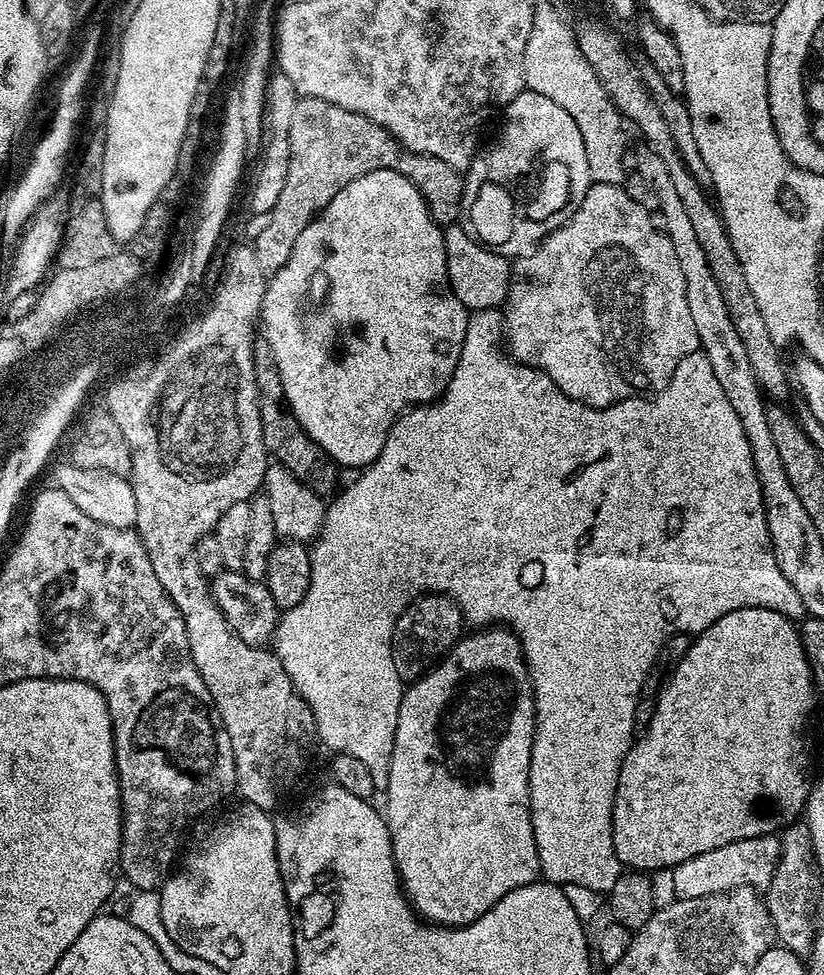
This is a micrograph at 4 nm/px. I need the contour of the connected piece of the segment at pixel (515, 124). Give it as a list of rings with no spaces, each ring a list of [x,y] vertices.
[[[525,90],[514,97],[510,103],[504,105],[502,115],[504,115],[504,125],[501,126],[500,133],[496,136],[496,141],[488,149],[485,147],[483,151],[475,156],[472,160],[472,165],[466,170],[466,175],[463,177],[464,193],[462,208],[466,216],[468,212],[467,227],[481,244],[492,249],[493,252],[499,252],[501,256],[519,258],[531,252],[548,233],[560,227],[565,218],[573,216],[579,210],[582,198],[586,198],[588,189],[592,187],[594,181],[590,178],[590,166],[586,166],[586,146],[582,142],[582,134],[578,131],[578,122],[574,122],[574,118],[570,118],[570,114],[566,114],[566,110],[562,110],[562,106],[558,106],[558,102],[546,98],[546,94]]]

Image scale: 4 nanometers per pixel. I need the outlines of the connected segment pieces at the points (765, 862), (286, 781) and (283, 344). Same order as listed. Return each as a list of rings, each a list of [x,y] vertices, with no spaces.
[[[775,835],[742,838],[738,842],[718,846],[718,850],[706,850],[706,854],[686,858],[686,862],[676,865],[670,872],[672,888],[681,900],[728,892],[732,888],[760,890],[770,884],[779,856],[780,841]]]
[[[120,384],[104,397],[104,405],[128,439],[132,451],[130,479],[134,502],[138,506],[134,531],[144,543],[150,566],[154,566],[154,574],[158,574],[158,582],[162,582],[162,590],[166,590],[172,599],[186,626],[188,649],[194,666],[198,674],[202,674],[202,682],[226,734],[230,734],[239,795],[256,808],[272,810],[308,764],[308,751],[312,748],[312,740],[314,744],[317,739],[314,714],[308,703],[296,693],[275,651],[264,646],[250,646],[234,634],[222,610],[218,610],[214,602],[203,570],[196,565],[196,543],[215,529],[218,518],[222,518],[234,502],[251,501],[261,491],[270,463],[260,417],[262,392],[259,387],[250,390],[254,391],[196,392],[188,404],[169,404],[165,408],[160,404],[160,396],[152,396],[152,404],[144,404],[144,392],[136,392],[136,387],[129,384]]]
[[[374,170],[354,178],[354,182],[338,190],[338,194],[334,194],[332,201],[318,213],[316,219],[309,222],[302,234],[298,234],[298,242],[294,242],[290,258],[286,258],[284,265],[267,277],[258,324],[262,332],[264,328],[264,340],[272,351],[272,360],[280,375],[279,391],[282,396],[284,391],[287,411],[300,423],[312,442],[332,457],[337,465],[345,464],[348,468],[360,470],[378,458],[397,416],[417,402],[435,401],[444,392],[462,354],[469,315],[469,309],[452,292],[452,284],[448,281],[444,233],[441,225],[432,220],[423,194],[394,170]]]

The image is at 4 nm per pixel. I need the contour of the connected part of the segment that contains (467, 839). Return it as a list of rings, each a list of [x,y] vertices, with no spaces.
[[[484,626],[479,630],[472,630],[469,636],[461,635],[455,641],[456,645],[448,652],[448,657],[441,662],[437,668],[432,668],[425,674],[421,680],[416,680],[413,684],[409,683],[406,688],[407,695],[416,699],[416,720],[411,720],[408,717],[408,708],[401,706],[398,710],[398,726],[394,734],[394,746],[392,747],[392,757],[388,763],[388,783],[386,791],[388,791],[388,812],[386,811],[386,819],[388,822],[388,829],[392,835],[392,858],[396,861],[396,871],[400,874],[400,882],[404,889],[404,895],[408,897],[413,908],[425,921],[439,924],[441,926],[459,926],[462,924],[469,924],[474,922],[482,914],[486,914],[486,910],[490,910],[500,899],[506,894],[510,894],[510,890],[518,890],[522,886],[532,884],[541,875],[540,859],[536,853],[536,843],[532,837],[532,811],[530,810],[530,754],[532,753],[532,743],[534,742],[534,734],[536,733],[536,717],[530,714],[530,708],[524,704],[515,704],[512,701],[512,696],[525,696],[525,698],[532,695],[532,677],[528,675],[528,664],[524,661],[524,651],[520,649],[520,640],[513,632],[503,626]]]

